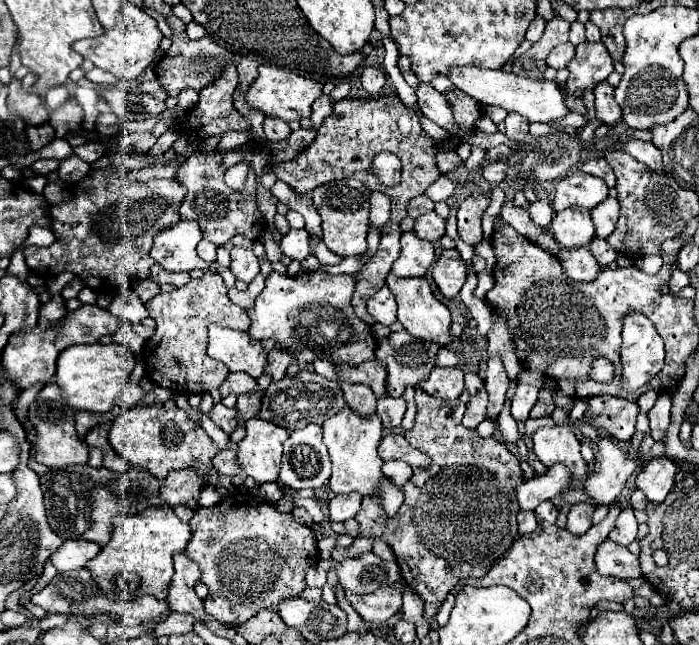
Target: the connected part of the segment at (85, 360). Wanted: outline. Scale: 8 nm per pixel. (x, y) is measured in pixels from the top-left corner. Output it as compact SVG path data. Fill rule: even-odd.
M86 344L86 346L70 346L58 356L56 384L60 386L66 402L76 410L86 412L108 412L124 384L128 382L134 370L134 352L124 344Z

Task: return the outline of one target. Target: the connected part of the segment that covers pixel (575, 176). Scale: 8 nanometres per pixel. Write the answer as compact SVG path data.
M574 170L558 182L552 206L556 212L568 206L582 206L592 210L606 198L608 198L608 186L602 178L584 174L582 170Z

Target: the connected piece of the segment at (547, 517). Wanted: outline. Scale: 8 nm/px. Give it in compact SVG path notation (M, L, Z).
M544 501L536 508L536 516L544 522L550 522L554 524L556 522L556 516L558 516L558 510L552 506L550 501Z

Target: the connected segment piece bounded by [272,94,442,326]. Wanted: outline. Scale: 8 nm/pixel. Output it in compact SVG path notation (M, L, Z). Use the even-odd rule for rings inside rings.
M396 94L378 96L378 98L344 98L334 104L332 116L328 116L322 126L318 128L318 134L304 152L300 152L294 160L280 162L272 166L272 172L278 174L278 180L292 186L296 192L306 194L312 188L326 184L330 180L340 178L356 178L372 192L384 192L392 198L392 216L386 224L386 230L382 230L380 248L376 256L354 276L356 288L352 296L352 308L354 314L366 322L368 326L374 326L374 318L366 310L366 300L386 284L386 274L392 270L392 264L400 256L400 222L406 218L406 204L410 198L424 194L426 188L440 176L436 166L436 148L440 148L442 142L428 136L420 124L420 116L414 108L406 106ZM378 152L392 152L402 160L402 182L394 188L382 186L372 176L372 158Z

